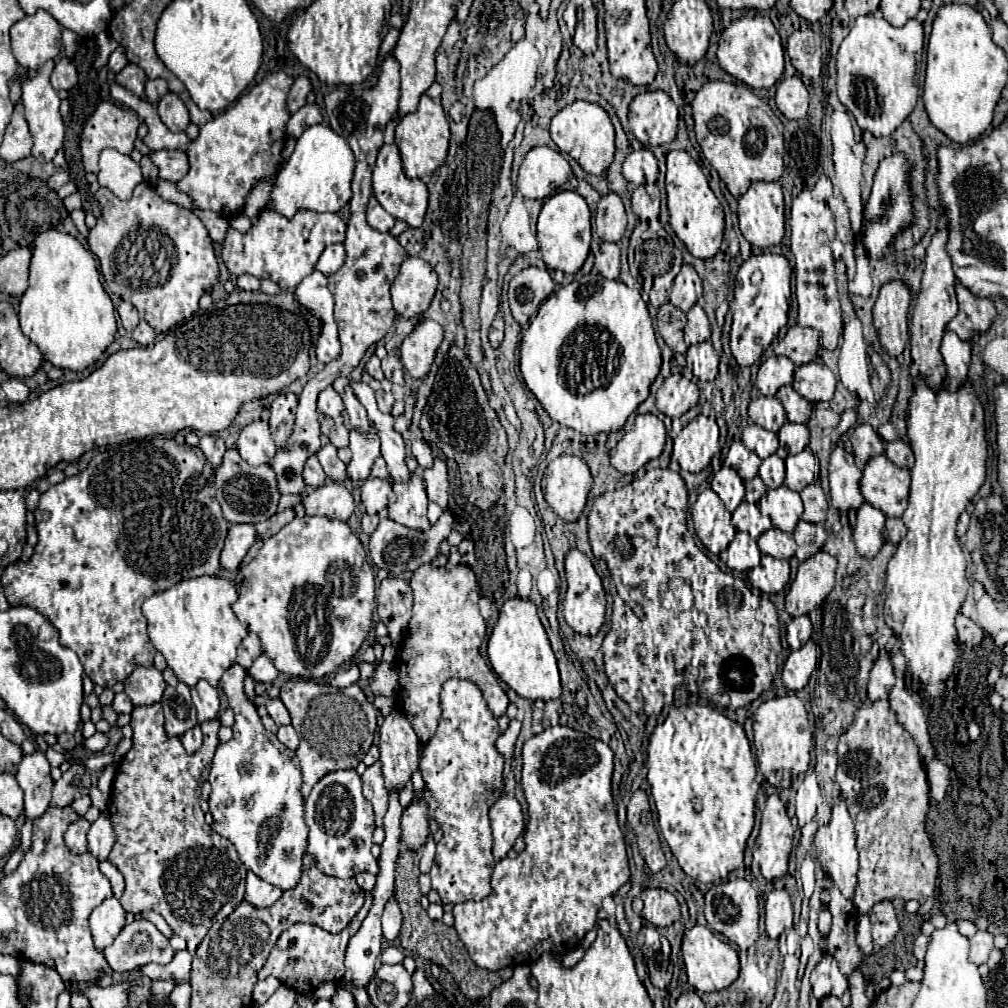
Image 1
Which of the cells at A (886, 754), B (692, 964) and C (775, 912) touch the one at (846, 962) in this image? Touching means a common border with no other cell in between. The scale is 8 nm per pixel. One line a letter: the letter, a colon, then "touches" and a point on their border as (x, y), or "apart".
A: touches (854, 906)
B: apart
C: apart

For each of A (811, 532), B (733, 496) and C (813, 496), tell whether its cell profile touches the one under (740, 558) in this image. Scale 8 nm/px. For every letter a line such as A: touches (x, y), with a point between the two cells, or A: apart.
A: apart
B: apart
C: apart

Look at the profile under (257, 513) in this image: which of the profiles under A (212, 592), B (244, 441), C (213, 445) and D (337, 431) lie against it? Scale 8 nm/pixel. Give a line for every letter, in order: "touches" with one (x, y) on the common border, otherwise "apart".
A: apart
B: touches (247, 461)
C: touches (221, 459)
D: apart

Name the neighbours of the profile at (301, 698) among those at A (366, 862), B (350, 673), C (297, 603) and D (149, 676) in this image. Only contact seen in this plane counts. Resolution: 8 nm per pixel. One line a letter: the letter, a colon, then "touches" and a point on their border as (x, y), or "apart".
A: touches (325, 775)
B: touches (344, 687)
C: touches (306, 679)
D: apart

